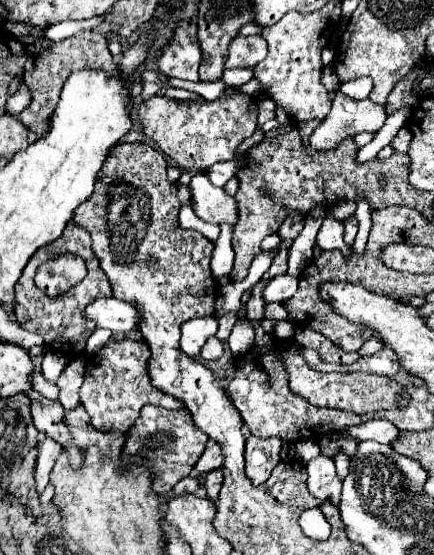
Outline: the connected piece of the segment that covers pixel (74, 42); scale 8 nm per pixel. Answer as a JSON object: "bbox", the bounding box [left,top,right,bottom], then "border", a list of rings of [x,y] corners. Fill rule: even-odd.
{"bbox":[19,32,117,138],"border":[[[83,32],[75,34],[63,42],[57,44],[57,48],[35,48],[27,50],[27,64],[25,64],[25,84],[31,92],[31,104],[21,112],[19,120],[27,130],[31,130],[37,138],[43,138],[49,132],[49,122],[51,122],[51,112],[55,110],[55,104],[59,102],[59,92],[63,90],[63,80],[75,70],[105,70],[115,76],[117,64],[113,62],[113,56],[107,48],[105,36],[97,32]]]}

